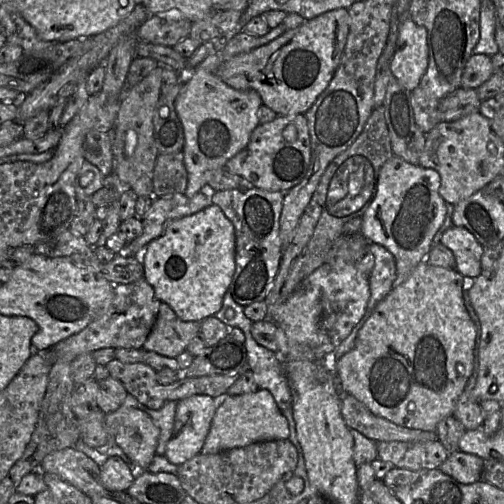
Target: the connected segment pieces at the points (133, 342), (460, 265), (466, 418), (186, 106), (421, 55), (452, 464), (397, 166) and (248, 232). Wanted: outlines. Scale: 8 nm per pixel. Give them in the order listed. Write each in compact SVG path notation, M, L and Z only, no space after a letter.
M145 278L130 284L114 285L113 300L109 307L83 330L53 346L55 362L72 362L84 353L92 353L101 348L141 349L155 325L160 305L153 287Z
M452 225L441 234L439 243L452 251L455 269L462 276L477 278L481 274L484 248L467 229Z
M478 348L473 351L473 369L467 383L459 396L453 416L461 422L466 430L479 429L482 423L481 408L478 403L471 400L471 392L476 384L479 368Z
M210 55L191 72L191 78L177 95L174 107L184 132L183 157L188 173L184 194L193 197L210 179L210 172L225 168L226 162L249 143L253 130L260 124L258 109L262 100L253 89L236 90L222 81L217 70L224 60Z
M406 16L398 28L396 49L389 63L390 73L400 85L412 92L427 66L427 31Z
M457 451L449 454L438 468L462 484L472 484L482 479L484 460L477 455Z
M392 156L381 167L374 197L362 217L360 233L371 243L385 247L395 258L396 278L393 287L402 284L413 269L423 261L432 248L432 240L446 217L446 202L439 195L440 176L430 168L410 164L400 157Z
M258 188L216 191L212 203L219 206L235 229L235 272L228 289L235 302L246 307L265 300L271 291L281 260L280 215L284 193Z

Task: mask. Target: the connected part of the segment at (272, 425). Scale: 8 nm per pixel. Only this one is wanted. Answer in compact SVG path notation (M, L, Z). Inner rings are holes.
M259 389L237 396L225 395L218 400L209 433L200 453L215 454L255 442L288 439L289 433L288 421L268 390Z

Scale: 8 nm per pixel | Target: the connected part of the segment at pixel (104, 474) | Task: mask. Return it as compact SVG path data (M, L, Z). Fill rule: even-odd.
M118 456L109 457L100 466L101 482L111 493L125 493L136 475L137 470Z

